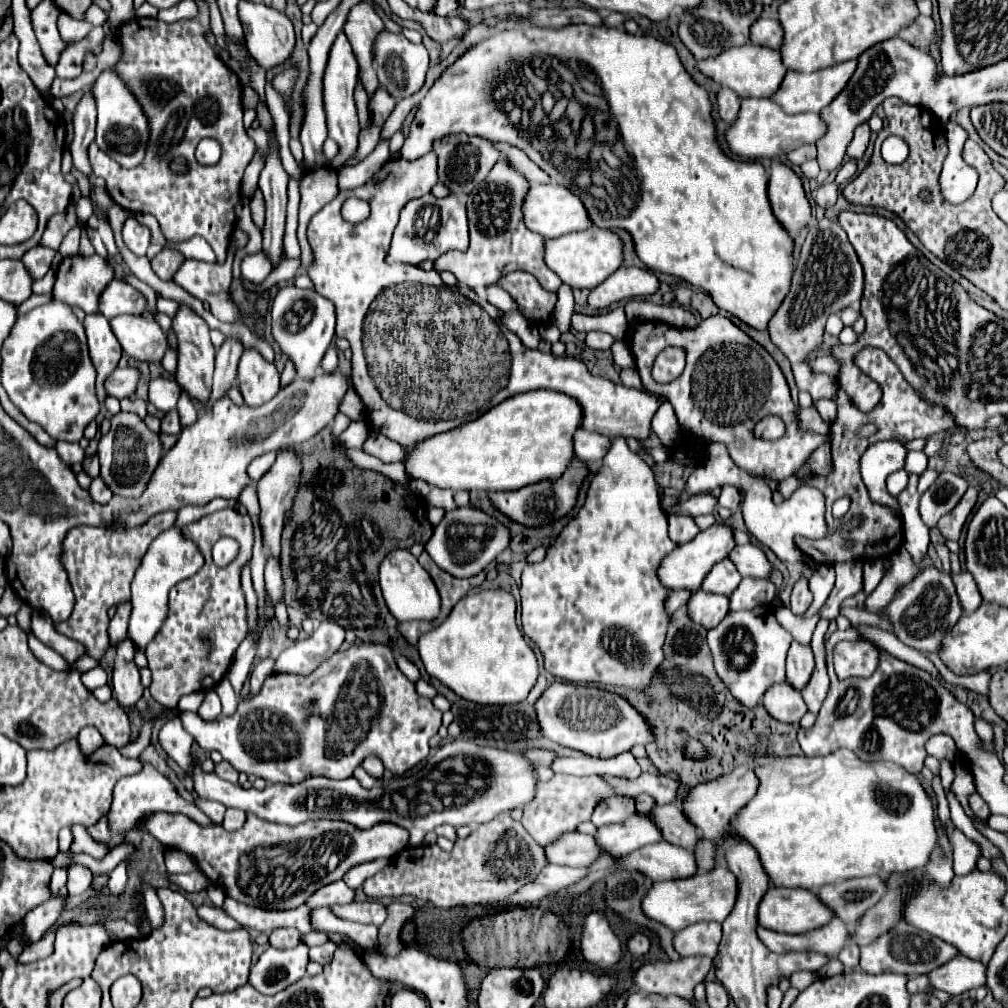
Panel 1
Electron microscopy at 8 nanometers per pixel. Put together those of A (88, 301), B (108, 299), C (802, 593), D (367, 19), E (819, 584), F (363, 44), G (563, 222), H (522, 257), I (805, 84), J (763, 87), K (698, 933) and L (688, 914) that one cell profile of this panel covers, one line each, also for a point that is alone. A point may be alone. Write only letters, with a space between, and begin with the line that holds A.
A
B
C
D F
E
G
H
I
J
K
L

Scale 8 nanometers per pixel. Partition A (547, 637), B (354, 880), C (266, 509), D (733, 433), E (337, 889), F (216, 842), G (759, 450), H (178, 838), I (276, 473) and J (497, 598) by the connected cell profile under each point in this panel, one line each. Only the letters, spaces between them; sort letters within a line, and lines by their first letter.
A
B
C I
D G
E
F H
J

